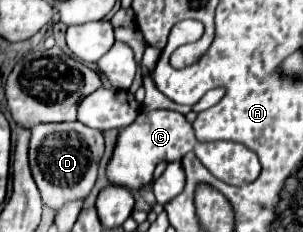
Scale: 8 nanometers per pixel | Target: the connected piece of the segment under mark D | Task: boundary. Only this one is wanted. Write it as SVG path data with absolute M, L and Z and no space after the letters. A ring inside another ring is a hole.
M65 122L61 124L37 124L31 128L31 142L29 142L29 166L33 180L41 192L43 204L59 210L63 204L87 198L95 180L99 162L105 152L105 140L101 130L87 128L79 122L71 122L73 136L67 136L65 142Z

